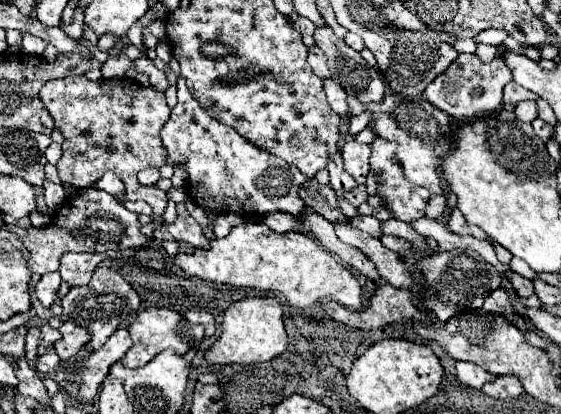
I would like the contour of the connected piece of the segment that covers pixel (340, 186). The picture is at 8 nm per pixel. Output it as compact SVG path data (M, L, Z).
M339 151L329 157L327 169L329 169L329 175L331 175L331 187L333 187L333 191L339 197L343 197L345 191L357 187L357 183L353 181L353 177L343 169L343 159L341 159L341 153Z

